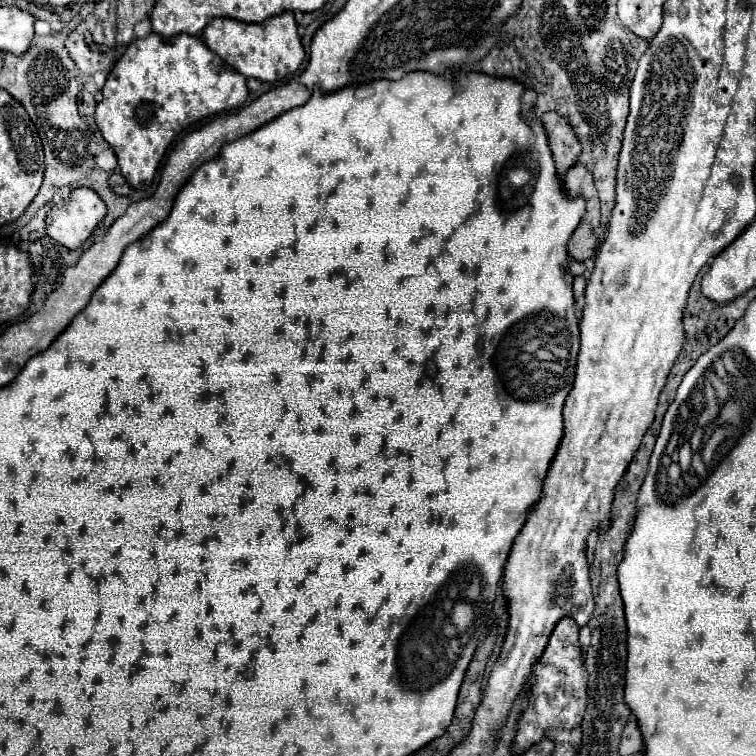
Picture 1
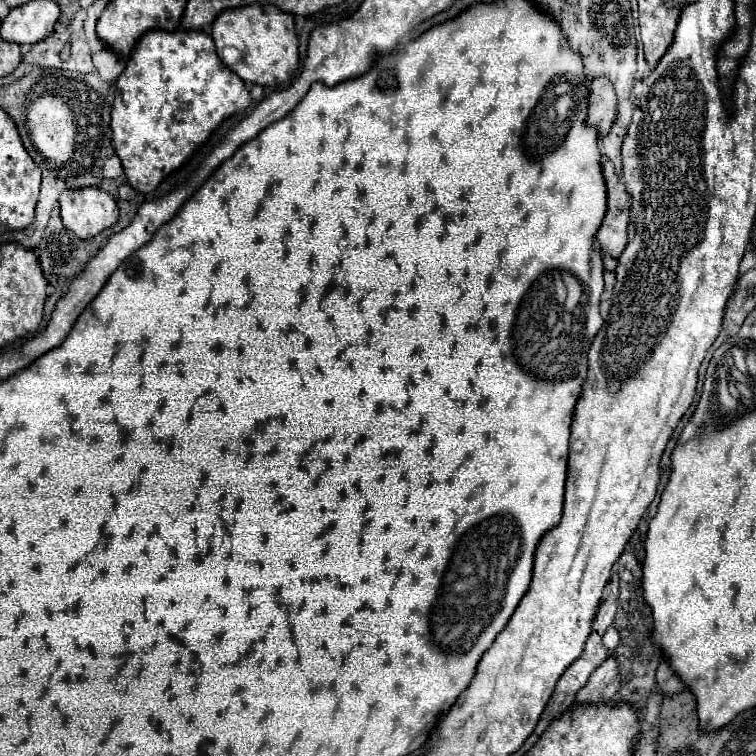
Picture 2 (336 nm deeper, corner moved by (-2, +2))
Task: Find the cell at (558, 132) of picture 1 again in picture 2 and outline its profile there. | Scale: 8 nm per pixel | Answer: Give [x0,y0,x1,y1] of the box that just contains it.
[587,78,617,138]

